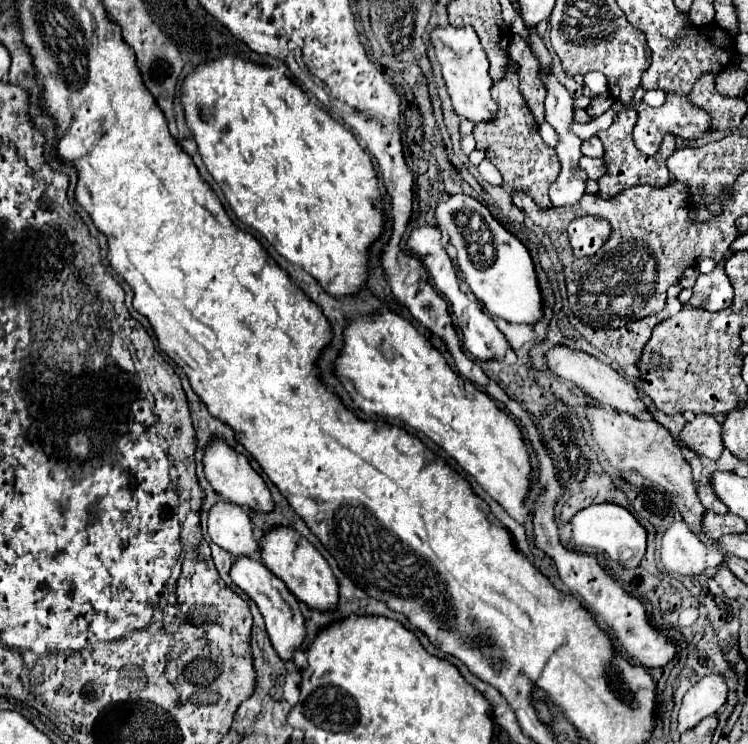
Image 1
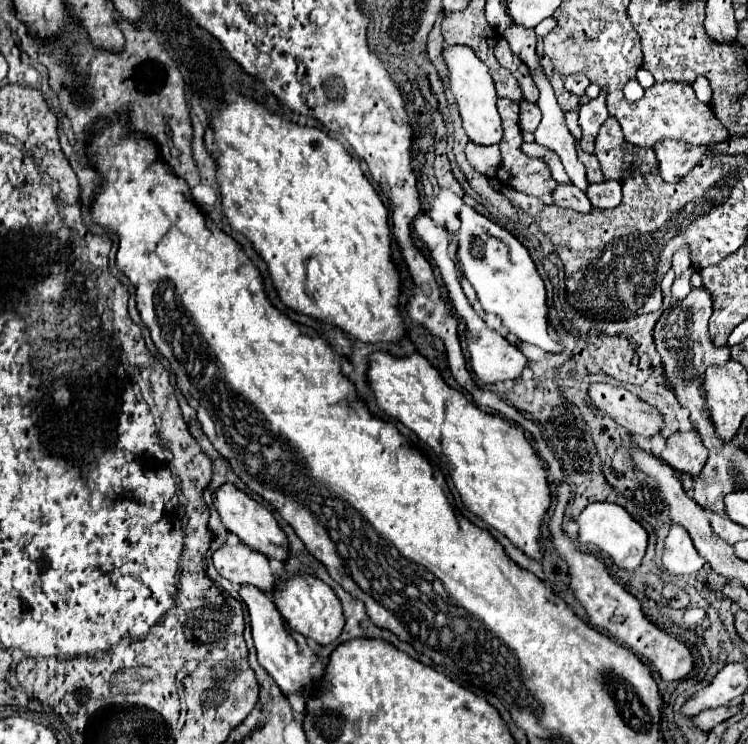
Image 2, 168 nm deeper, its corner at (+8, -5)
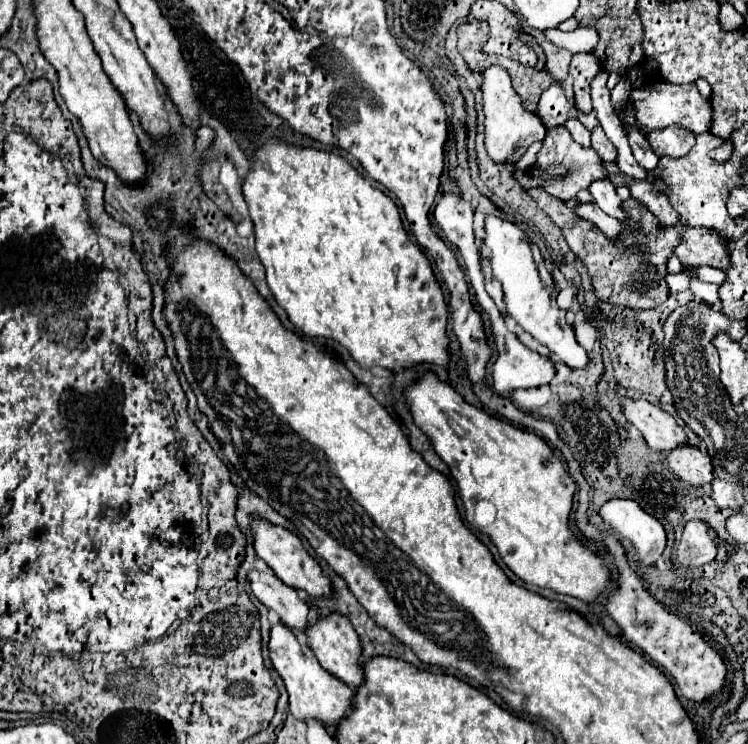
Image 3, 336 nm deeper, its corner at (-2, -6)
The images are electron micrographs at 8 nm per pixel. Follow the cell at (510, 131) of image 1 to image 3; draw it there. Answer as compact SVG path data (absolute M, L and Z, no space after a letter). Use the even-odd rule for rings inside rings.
M556 126L556 128L548 128L546 132L546 138L542 142L542 150L538 152L538 158L536 158L536 166L540 168L546 168L546 166L552 166L552 164L562 164L568 168L568 176L566 178L560 178L560 180L550 180L544 188L548 194L552 194L554 198L560 198L560 200L572 200L576 198L576 194L580 190L586 190L594 180L604 180L608 176L608 172L604 174L604 164L600 160L600 156L592 150L592 148L584 148L580 144L576 144L572 140L572 136L566 132L564 126Z

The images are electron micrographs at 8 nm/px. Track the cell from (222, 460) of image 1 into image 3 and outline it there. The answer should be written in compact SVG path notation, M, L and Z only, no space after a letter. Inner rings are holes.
M256 520L254 528L252 528L252 536L254 536L254 550L256 550L258 558L262 558L286 586L304 590L308 596L314 596L314 598L330 598L332 596L330 578L324 576L320 564L306 552L306 548L302 546L302 542L296 534L292 534L286 528L272 526L270 522Z

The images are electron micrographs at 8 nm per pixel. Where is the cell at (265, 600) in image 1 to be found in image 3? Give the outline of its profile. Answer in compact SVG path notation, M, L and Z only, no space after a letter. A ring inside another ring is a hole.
M274 624L270 632L270 658L274 668L280 672L286 690L290 694L290 714L296 720L316 720L324 726L338 726L342 718L350 714L350 706L354 700L354 690L344 686L338 678L332 678L320 664L318 658L312 654L308 646L298 642L298 636L292 634L284 624Z

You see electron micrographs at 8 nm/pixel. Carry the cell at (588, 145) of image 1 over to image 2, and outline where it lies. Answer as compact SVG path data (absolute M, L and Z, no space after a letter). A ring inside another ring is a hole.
M598 95L596 99L590 99L586 105L580 107L578 113L580 113L580 127L582 127L580 147L582 147L582 151L592 153L598 129L608 119L608 109L606 109L604 95Z

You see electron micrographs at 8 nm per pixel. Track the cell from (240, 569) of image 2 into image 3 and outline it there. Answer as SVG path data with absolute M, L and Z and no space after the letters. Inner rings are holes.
M252 570L246 584L264 606L278 612L284 626L294 632L304 632L308 628L308 604L298 596L296 590L284 586L280 578Z

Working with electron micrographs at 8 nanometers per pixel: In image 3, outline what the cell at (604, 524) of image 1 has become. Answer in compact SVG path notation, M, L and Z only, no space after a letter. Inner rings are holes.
M630 498L610 500L600 508L600 516L620 538L628 540L640 552L644 564L654 564L662 556L666 546L664 526L646 514L638 502Z

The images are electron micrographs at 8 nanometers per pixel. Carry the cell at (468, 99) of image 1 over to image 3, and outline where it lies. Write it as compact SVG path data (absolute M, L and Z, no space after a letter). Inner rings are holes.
M490 66L482 74L482 94L484 94L484 126L486 126L486 150L496 164L516 164L526 148L534 142L540 142L546 134L546 126L534 112L528 112L522 106L520 96L514 92L508 72L500 66Z

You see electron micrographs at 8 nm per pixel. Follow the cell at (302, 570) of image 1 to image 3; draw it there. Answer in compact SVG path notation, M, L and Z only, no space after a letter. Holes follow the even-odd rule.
M338 612L326 616L326 618L318 618L318 624L310 626L304 632L308 646L312 648L312 652L316 654L320 666L324 670L328 670L332 676L336 676L338 680L342 680L346 686L350 686L352 690L356 690L358 686L364 684L364 670L362 670L362 644L360 638L356 634L356 630L352 630L352 624L348 622L348 618L342 618Z

